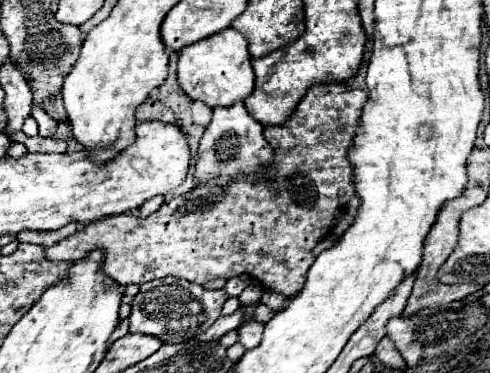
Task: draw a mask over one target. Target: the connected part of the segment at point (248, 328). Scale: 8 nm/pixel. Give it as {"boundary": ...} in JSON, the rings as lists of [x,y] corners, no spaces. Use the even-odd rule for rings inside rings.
{"boundary":[[[246,322],[244,326],[238,328],[238,338],[240,338],[240,344],[250,350],[250,348],[256,348],[260,342],[262,342],[262,330],[264,330],[264,324],[260,322]]]}

